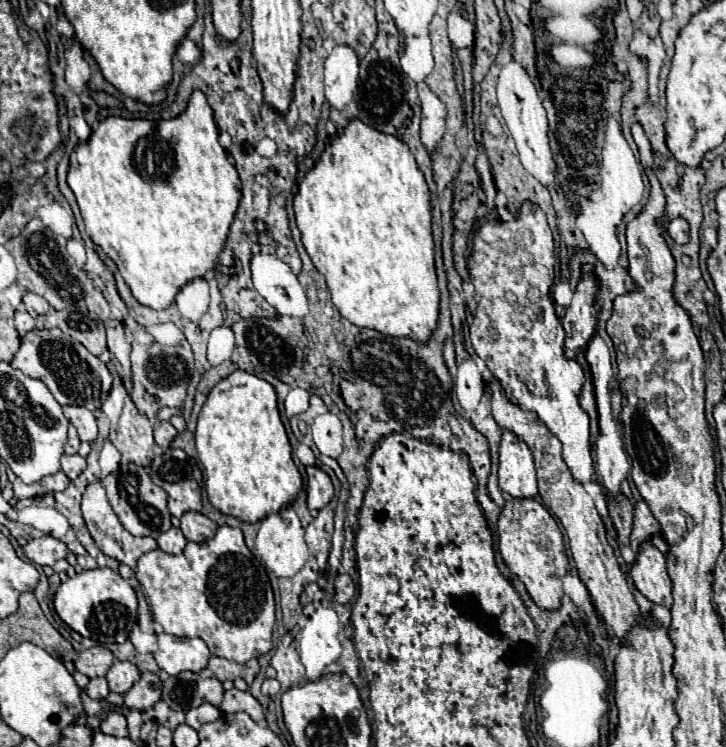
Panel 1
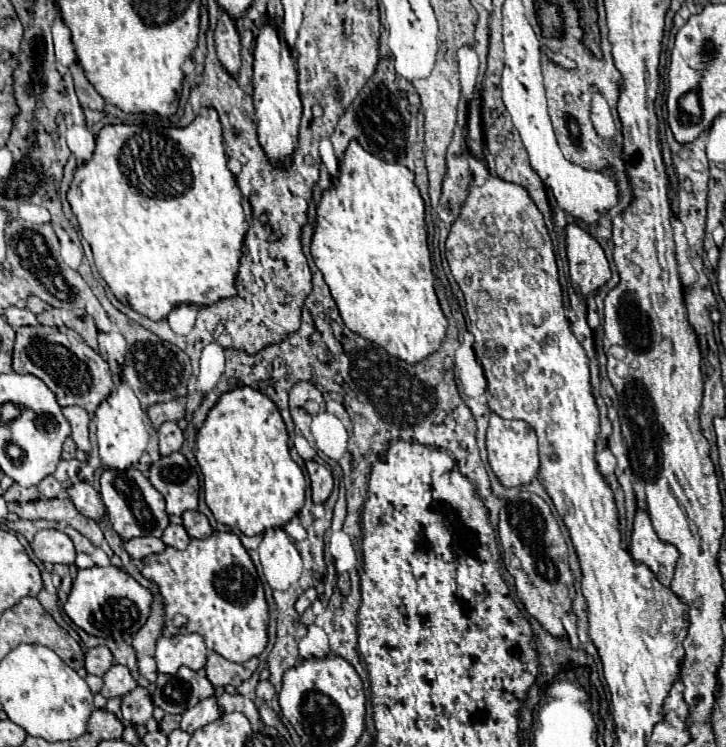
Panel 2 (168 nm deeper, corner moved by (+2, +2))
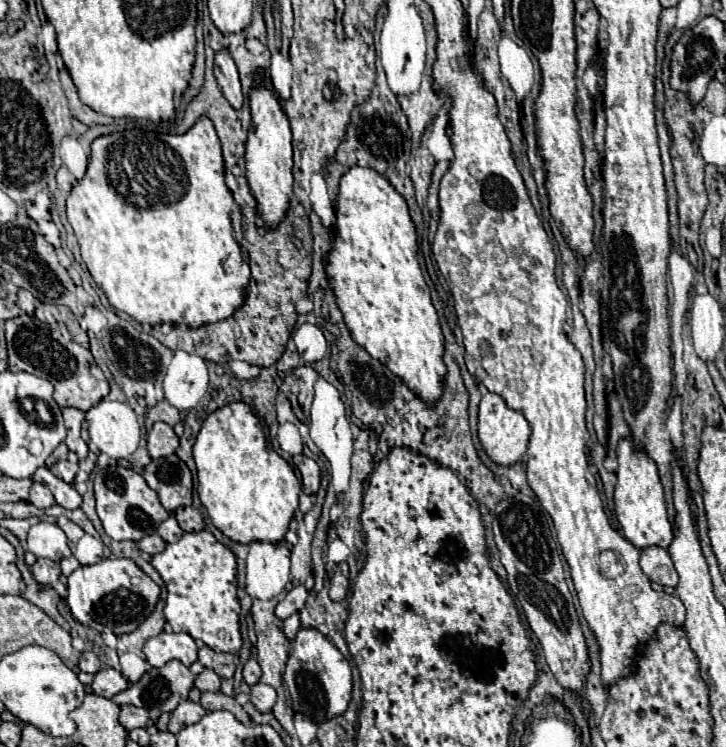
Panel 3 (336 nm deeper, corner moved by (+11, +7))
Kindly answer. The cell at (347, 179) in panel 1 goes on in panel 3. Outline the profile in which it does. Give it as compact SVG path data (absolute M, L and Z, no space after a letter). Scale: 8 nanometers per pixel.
M350 166L340 178L340 190L334 202L336 222L330 228L330 250L322 258L324 272L328 276L330 288L336 296L336 304L344 314L344 322L352 334L352 340L366 348L366 352L388 366L394 374L402 374L402 380L418 392L426 402L434 402L442 394L444 378L444 336L438 324L438 314L430 300L430 288L424 282L418 264L418 240L416 228L408 214L404 196L396 192L386 174L376 172L366 166Z

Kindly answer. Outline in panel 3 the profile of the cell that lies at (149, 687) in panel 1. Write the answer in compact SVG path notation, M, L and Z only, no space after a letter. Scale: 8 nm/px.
M120 706L120 724L126 730L134 730L134 728L144 728L144 724L148 722L148 710L146 708L138 708L138 706Z

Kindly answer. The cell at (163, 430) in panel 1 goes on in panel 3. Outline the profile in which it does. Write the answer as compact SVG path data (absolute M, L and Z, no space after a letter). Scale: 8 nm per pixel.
M156 422L152 426L152 430L148 432L148 452L152 458L164 458L170 456L172 452L176 452L178 448L178 436L172 430L172 426L164 424L164 422Z

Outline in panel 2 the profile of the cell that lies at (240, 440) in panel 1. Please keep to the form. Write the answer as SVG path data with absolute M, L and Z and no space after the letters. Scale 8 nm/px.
M237 387L225 393L217 405L209 411L203 427L197 433L197 449L195 449L197 463L203 471L203 491L205 501L217 519L217 523L229 525L239 529L243 535L259 535L267 529L283 527L289 523L305 503L305 477L299 465L289 455L287 445L287 431L285 423L275 407L275 403L257 389L251 387Z

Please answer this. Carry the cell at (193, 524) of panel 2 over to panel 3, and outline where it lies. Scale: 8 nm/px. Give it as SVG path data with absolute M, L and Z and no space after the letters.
M180 506L174 516L184 532L200 532L204 528L204 516L194 506Z

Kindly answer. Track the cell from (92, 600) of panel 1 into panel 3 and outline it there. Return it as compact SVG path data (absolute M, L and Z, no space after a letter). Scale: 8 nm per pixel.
M104 558L98 564L82 566L68 576L68 596L66 606L74 620L96 630L108 632L112 630L116 636L124 632L132 632L144 622L144 616L152 612L156 600L160 596L160 588L128 558Z

